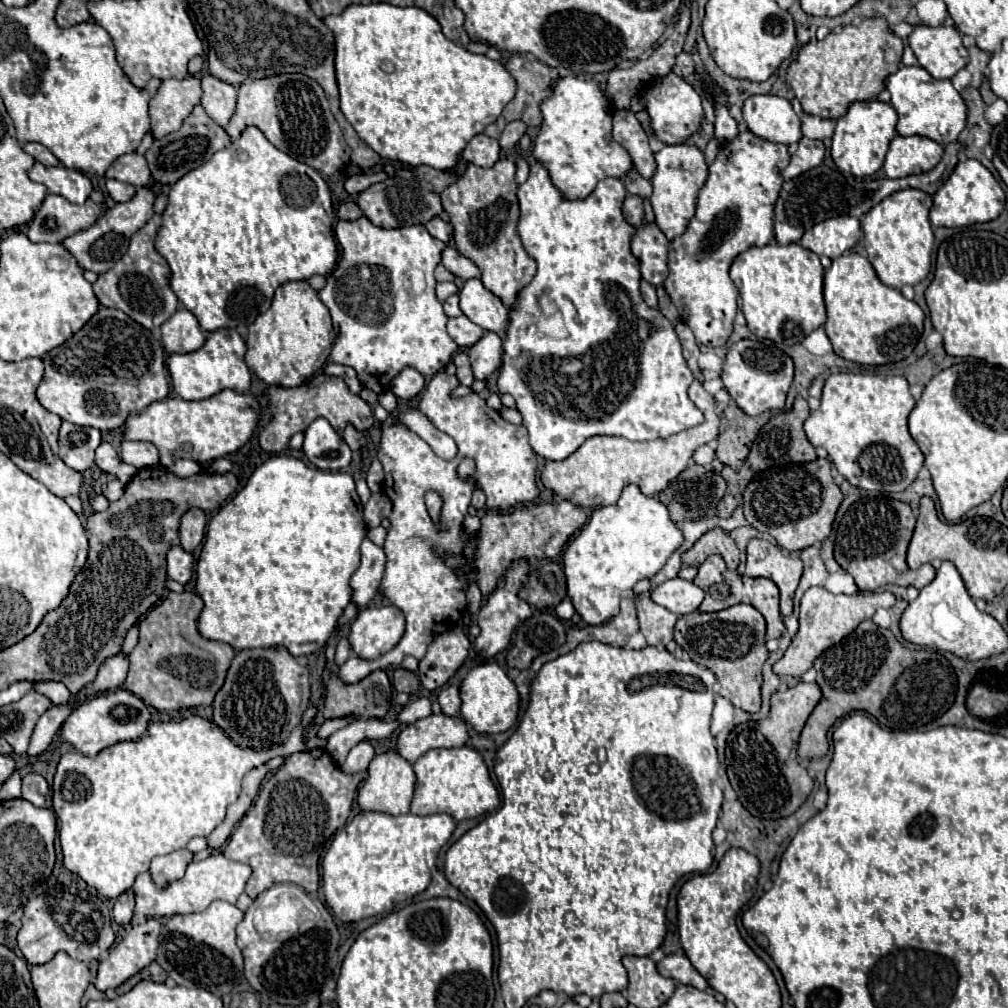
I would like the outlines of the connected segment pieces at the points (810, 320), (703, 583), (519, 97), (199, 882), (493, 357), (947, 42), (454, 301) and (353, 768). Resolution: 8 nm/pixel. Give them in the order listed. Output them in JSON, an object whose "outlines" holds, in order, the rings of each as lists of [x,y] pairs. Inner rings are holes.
{"outlines":[[[[799,243],[751,247],[731,265],[731,281],[743,299],[743,315],[751,333],[779,345],[797,345],[825,323],[823,265],[819,257]]],[[[711,555],[705,559],[705,563],[699,567],[699,573],[695,577],[695,583],[705,591],[705,599],[701,603],[701,611],[721,611],[737,603],[749,603],[753,605],[767,621],[767,639],[779,639],[785,625],[781,621],[779,613],[779,589],[771,579],[753,579],[743,577],[737,571],[729,571],[725,567],[725,561],[721,555]]],[[[511,55],[505,63],[505,67],[509,69],[509,73],[515,77],[517,81],[517,93],[515,93],[515,99],[509,101],[501,113],[501,117],[491,123],[489,127],[485,127],[485,135],[489,137],[499,137],[501,131],[505,129],[507,123],[515,121],[515,119],[523,119],[529,127],[539,127],[541,125],[541,111],[539,111],[539,103],[551,95],[551,89],[549,89],[549,83],[551,79],[555,79],[559,73],[557,69],[533,59],[533,57],[527,57],[527,55]]],[[[221,851],[211,853],[207,859],[197,861],[197,863],[189,863],[185,877],[173,881],[167,889],[157,887],[149,873],[141,873],[131,891],[135,893],[135,913],[137,915],[147,915],[147,917],[171,917],[171,915],[185,915],[185,913],[195,913],[195,911],[203,911],[209,907],[209,903],[221,899],[227,903],[235,903],[239,899],[239,895],[245,891],[245,883],[249,881],[249,875],[253,873],[253,869],[245,863],[237,863],[227,859]]],[[[487,333],[483,335],[471,349],[471,367],[475,379],[487,379],[495,369],[501,367],[501,357],[503,357],[503,341],[497,333]]],[[[917,25],[909,35],[909,47],[915,51],[915,57],[921,67],[925,67],[935,79],[951,79],[959,69],[969,61],[967,49],[963,47],[961,33],[955,27],[927,27]]],[[[451,295],[445,303],[443,303],[443,309],[445,309],[445,315],[447,317],[459,317],[463,311],[459,309],[459,295]]],[[[361,741],[361,743],[357,743],[357,745],[349,751],[349,755],[347,755],[345,763],[341,765],[341,769],[343,769],[345,773],[365,771],[365,769],[369,767],[369,763],[371,763],[373,757],[375,757],[375,747],[373,747],[369,741]]]]}

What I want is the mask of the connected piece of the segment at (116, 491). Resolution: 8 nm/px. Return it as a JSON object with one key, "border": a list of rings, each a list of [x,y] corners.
{"border":[[[113,479],[109,485],[107,485],[107,491],[105,491],[105,497],[109,501],[117,501],[121,495],[124,493],[125,484],[117,479]]]}

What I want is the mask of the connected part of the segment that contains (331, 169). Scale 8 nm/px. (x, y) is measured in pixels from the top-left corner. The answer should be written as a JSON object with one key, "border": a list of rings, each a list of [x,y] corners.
{"border":[[[275,75],[257,81],[245,81],[239,87],[239,103],[227,125],[227,135],[237,141],[247,125],[259,127],[265,137],[289,157],[313,167],[321,175],[333,175],[349,163],[349,145],[329,111],[327,97],[317,81],[307,75]]]}

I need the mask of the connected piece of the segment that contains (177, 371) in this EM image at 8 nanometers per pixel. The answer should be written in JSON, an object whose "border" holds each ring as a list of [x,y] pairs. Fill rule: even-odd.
{"border":[[[217,329],[209,335],[209,339],[205,341],[205,345],[201,349],[187,353],[187,355],[179,355],[179,353],[169,355],[167,369],[169,369],[175,393],[187,401],[199,401],[199,399],[207,399],[223,389],[233,389],[237,393],[249,391],[251,373],[243,359],[245,351],[247,351],[245,341],[239,337],[239,333],[235,329]]]}

